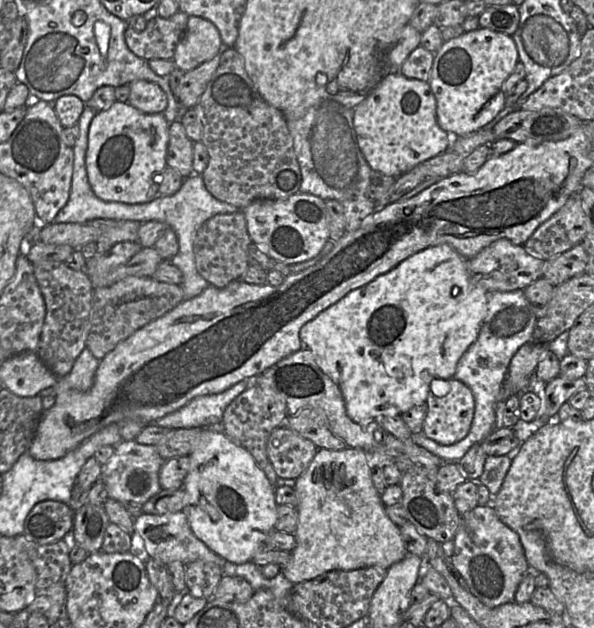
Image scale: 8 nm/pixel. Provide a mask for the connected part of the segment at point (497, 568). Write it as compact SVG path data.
M491 503L477 505L462 514L453 541L452 563L471 592L484 605L495 608L514 601L517 587L528 572L529 565L519 535L499 518Z

